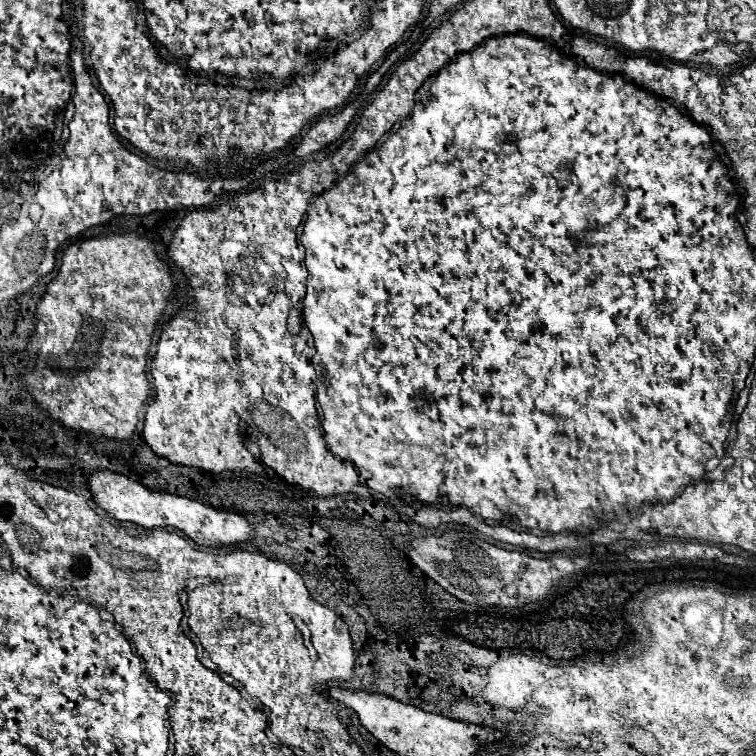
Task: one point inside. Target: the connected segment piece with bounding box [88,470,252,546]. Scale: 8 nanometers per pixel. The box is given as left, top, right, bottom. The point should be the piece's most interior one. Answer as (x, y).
(124, 499)

